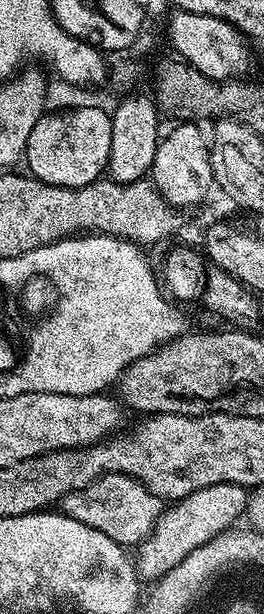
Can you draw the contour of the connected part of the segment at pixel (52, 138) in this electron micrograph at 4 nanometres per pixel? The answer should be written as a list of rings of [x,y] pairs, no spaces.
[[[83,106],[63,112],[45,112],[29,134],[23,157],[26,169],[47,185],[83,188],[106,173],[111,138],[112,124],[107,110]]]

